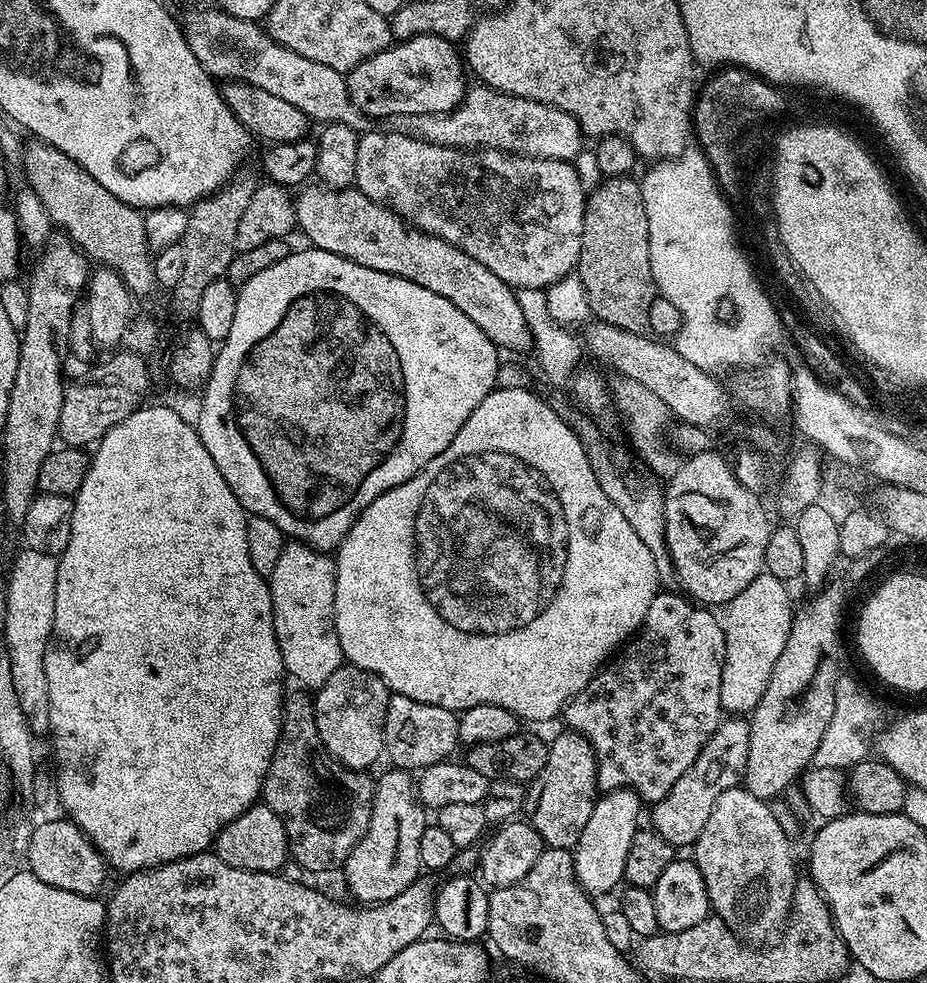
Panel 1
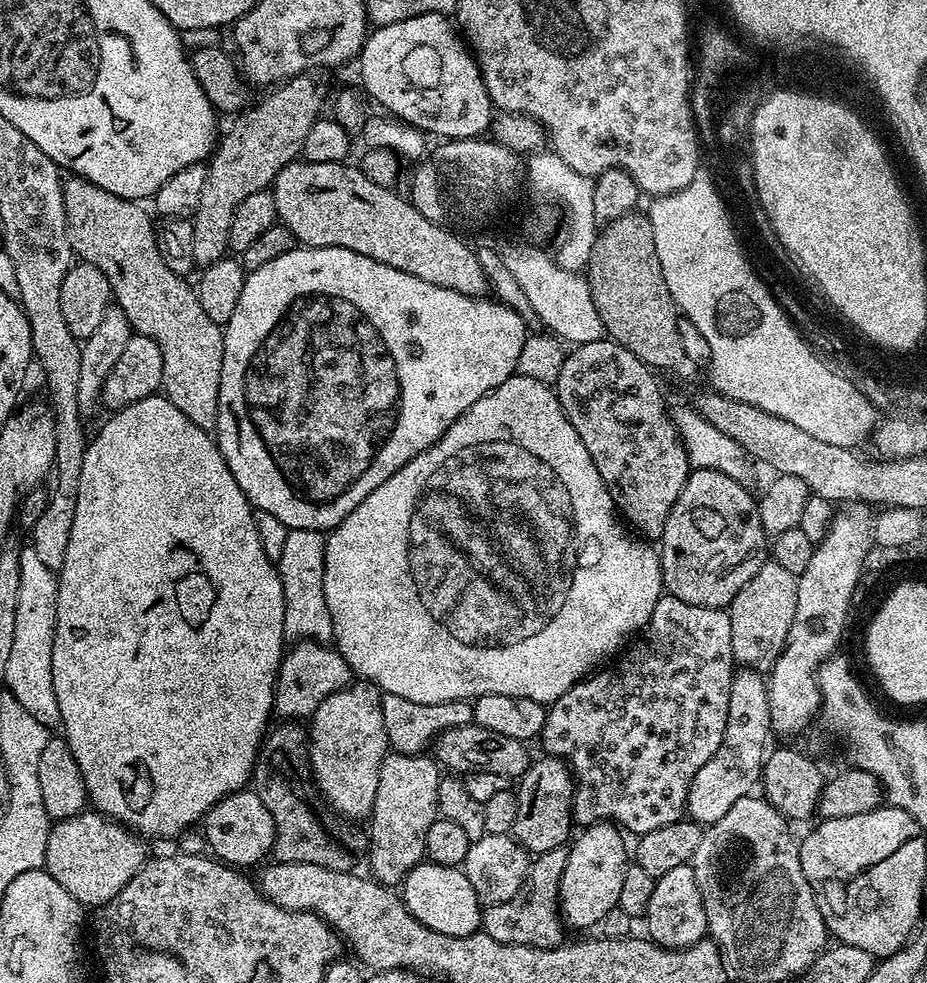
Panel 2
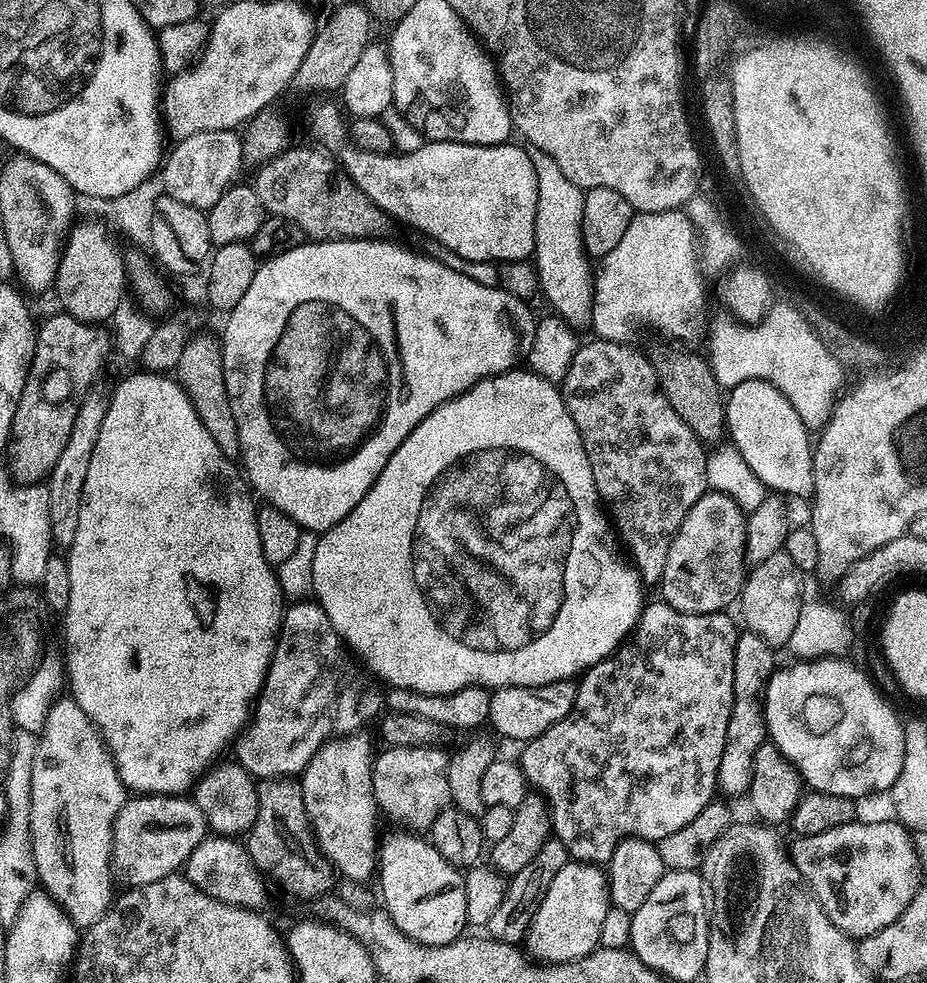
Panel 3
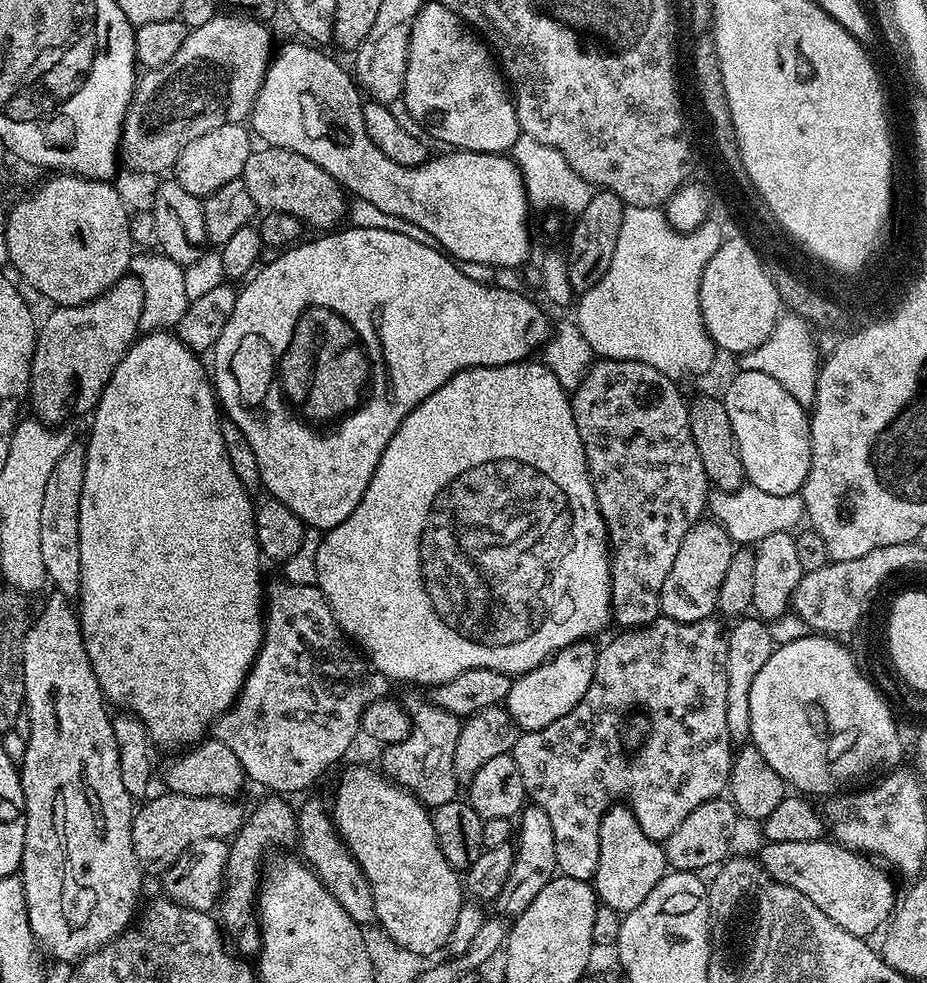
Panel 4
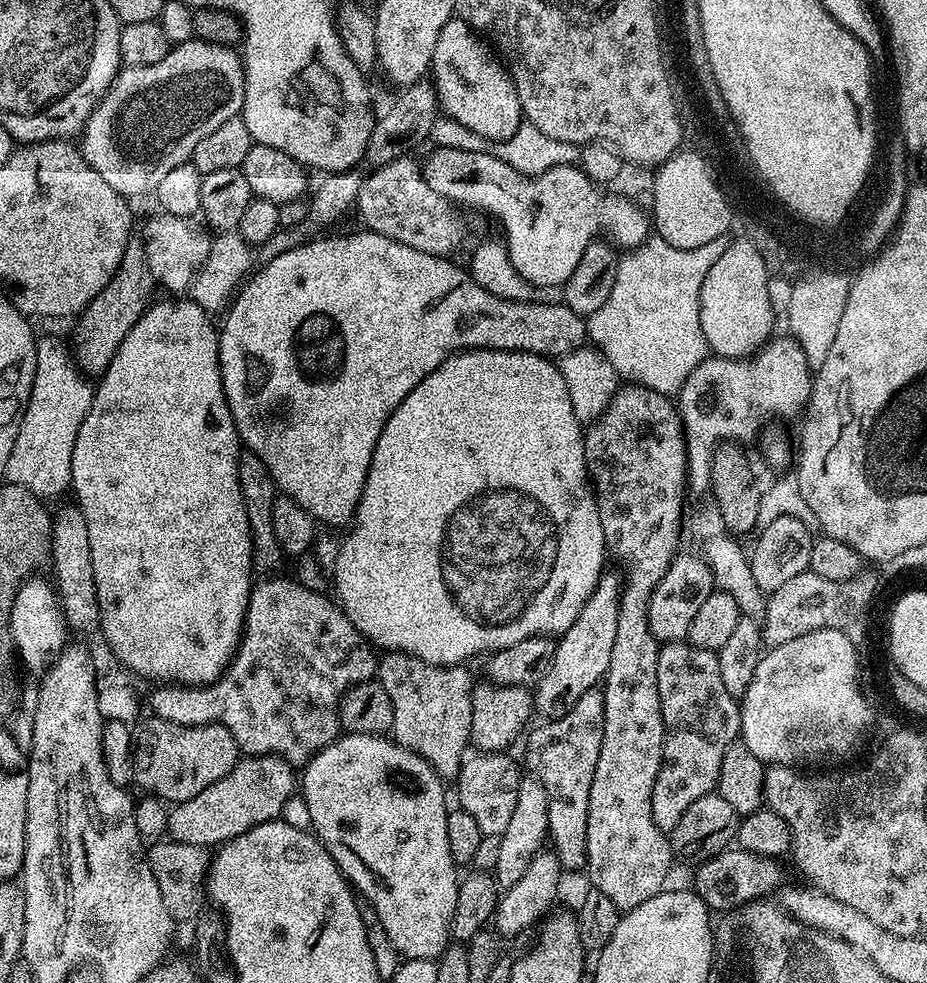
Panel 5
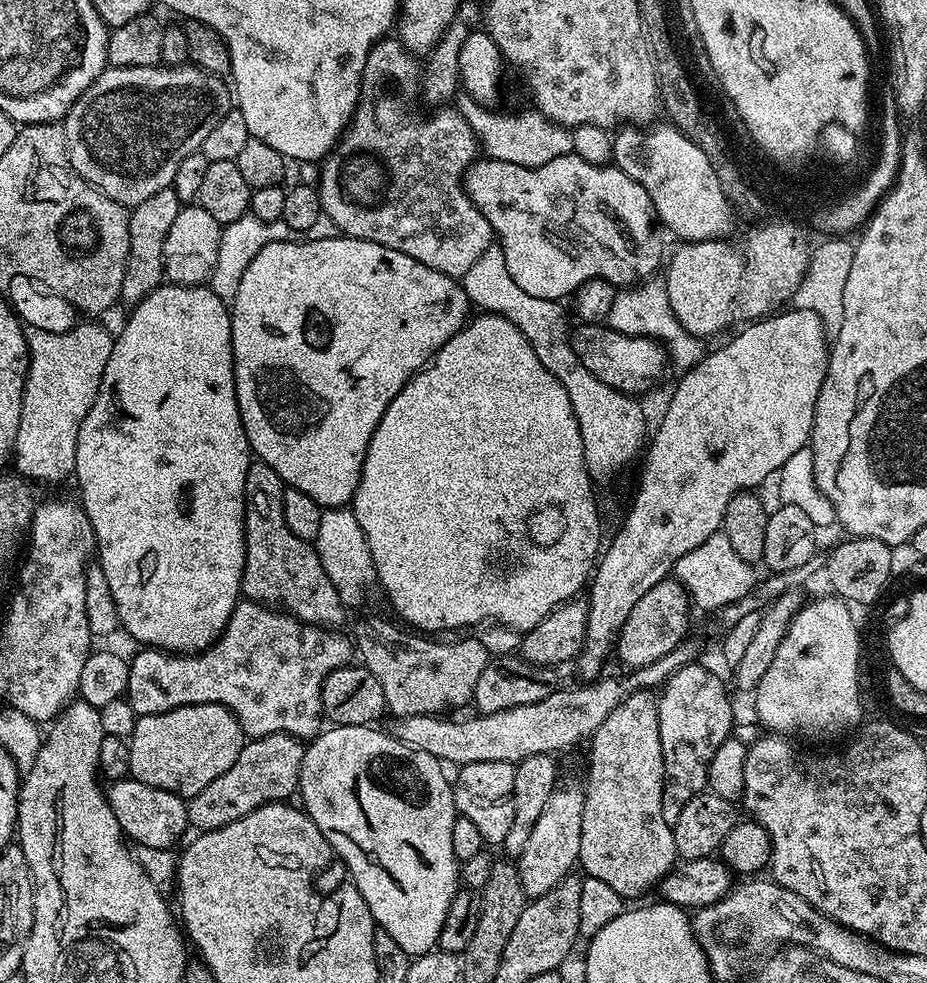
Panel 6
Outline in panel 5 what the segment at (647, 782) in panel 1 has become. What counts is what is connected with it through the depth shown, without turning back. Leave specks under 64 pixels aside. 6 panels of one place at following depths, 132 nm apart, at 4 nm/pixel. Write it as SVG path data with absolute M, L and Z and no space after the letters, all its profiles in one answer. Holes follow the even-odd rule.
M668 642L661 647L658 654L658 694L664 719L664 761L654 782L652 813L658 830L671 834L690 805L698 802L698 798L716 792L722 754L726 754L731 744L737 743L740 735L740 704L722 682L716 652L689 642ZM597 686L586 690L578 702L565 716L557 720L544 722L541 728L533 727L527 733L528 745L524 748L523 763L528 763L527 771L535 780L546 786L546 794L550 798L550 822L548 834L551 851L560 859L561 869L565 873L576 872L585 867L586 861L586 818L590 810L590 782L594 782L594 766L598 766L598 750L602 750L602 730L604 729L604 690Z

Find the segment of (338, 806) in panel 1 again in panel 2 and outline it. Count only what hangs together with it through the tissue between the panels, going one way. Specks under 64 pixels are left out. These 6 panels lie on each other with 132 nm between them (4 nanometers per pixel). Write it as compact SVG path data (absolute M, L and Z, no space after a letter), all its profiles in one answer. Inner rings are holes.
M280 722L275 728L276 725L265 735L256 753L250 781L266 810L270 810L270 818L274 818L276 837L272 852L275 859L282 864L313 864L326 866L326 870L353 871L352 852L344 845L351 842L351 834L342 833L340 841L324 821L325 809L312 771L309 729L300 722Z

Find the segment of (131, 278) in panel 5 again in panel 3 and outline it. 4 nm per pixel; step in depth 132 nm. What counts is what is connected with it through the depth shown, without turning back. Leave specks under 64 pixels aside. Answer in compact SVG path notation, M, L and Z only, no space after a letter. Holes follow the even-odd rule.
M67 314L52 316L36 330L36 349L26 374L26 386L22 386L22 398L14 410L12 434L8 441L6 467L15 483L41 483L54 470L54 462L62 455L66 442L70 442L70 430L74 430L74 418L78 418L80 401L89 395L92 379L100 370L104 358L110 350L110 336L103 327L87 324Z

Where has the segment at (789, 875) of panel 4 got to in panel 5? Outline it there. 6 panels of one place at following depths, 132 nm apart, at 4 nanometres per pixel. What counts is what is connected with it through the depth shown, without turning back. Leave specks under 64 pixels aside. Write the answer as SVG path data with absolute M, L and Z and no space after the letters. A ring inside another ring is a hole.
M739 846L729 847L714 858L705 860L695 869L696 885L694 891L704 899L713 913L723 914L744 905L759 901L768 891L781 887L784 872L777 861L770 856L759 856L742 850Z

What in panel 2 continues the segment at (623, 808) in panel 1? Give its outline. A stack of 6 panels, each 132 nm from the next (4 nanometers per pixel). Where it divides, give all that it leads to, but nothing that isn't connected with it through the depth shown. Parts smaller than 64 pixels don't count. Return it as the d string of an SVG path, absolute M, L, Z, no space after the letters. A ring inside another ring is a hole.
M612 822L589 824L581 832L584 833L571 841L566 870L562 870L560 911L569 929L595 929L603 916L620 903L622 878L626 878L630 863L630 848L624 845L625 833Z

